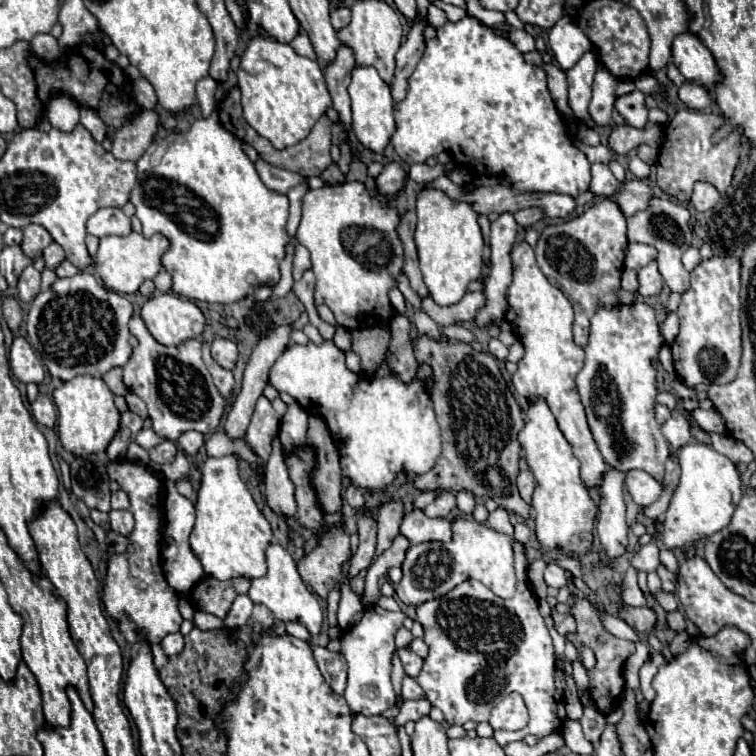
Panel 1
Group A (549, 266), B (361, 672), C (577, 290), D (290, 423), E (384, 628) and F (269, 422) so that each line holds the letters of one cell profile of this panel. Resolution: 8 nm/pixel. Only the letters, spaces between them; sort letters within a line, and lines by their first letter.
A C
B E
D
F

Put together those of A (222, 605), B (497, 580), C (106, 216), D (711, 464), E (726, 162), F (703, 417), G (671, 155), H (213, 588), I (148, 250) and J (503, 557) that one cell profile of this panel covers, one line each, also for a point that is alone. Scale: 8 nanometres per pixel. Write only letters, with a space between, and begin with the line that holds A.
A H
B J
C
D
E G
F
I

